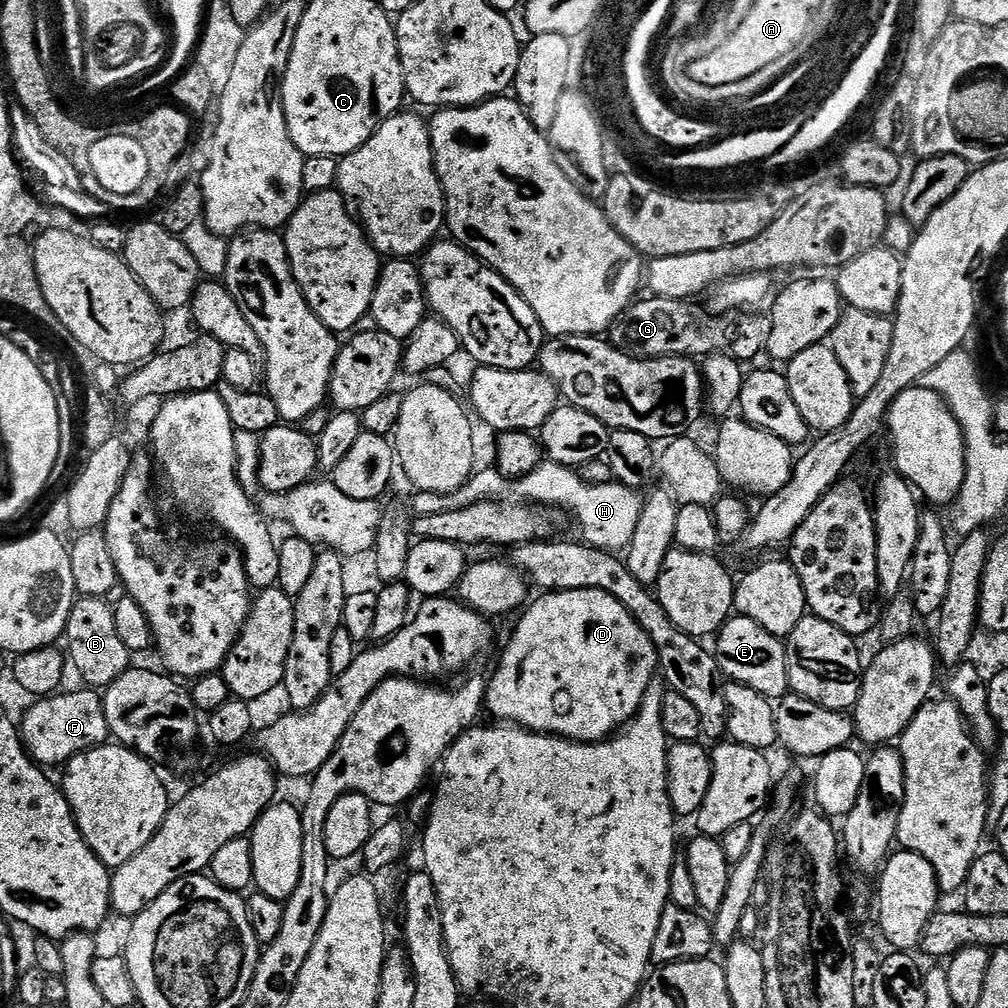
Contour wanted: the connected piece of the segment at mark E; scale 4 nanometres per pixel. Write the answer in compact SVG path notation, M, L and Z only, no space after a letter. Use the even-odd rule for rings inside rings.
M736 614L726 621L714 637L714 655L729 681L750 686L767 700L779 702L789 695L788 649L779 636L770 634L750 618Z

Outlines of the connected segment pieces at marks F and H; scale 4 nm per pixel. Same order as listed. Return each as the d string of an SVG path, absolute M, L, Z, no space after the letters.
M80 686L77 692L64 690L37 699L29 706L24 721L21 719L18 727L25 752L48 770L52 770L55 764L67 765L80 752L88 752L110 740L101 693L88 686Z
M541 462L532 472L520 479L510 480L503 476L495 467L481 472L473 472L467 482L453 492L416 492L413 495L411 511L416 516L442 514L446 510L462 510L466 506L474 506L483 500L503 501L512 486L512 492L517 501L527 502L537 506L547 506L549 509L565 508L572 512L576 524L580 527L583 543L594 548L609 550L624 550L634 538L634 526L638 526L640 512L644 509L641 493L635 488L628 488L619 482L612 484L591 484L579 476L580 472L571 467L553 462Z

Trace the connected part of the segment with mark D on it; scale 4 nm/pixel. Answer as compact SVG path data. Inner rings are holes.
M566 590L550 592L541 597L541 600L533 599L519 613L520 621L517 622L516 629L513 630L512 637L509 638L508 645L500 656L500 665L497 666L492 680L490 676L486 684L487 711L492 711L497 716L495 719L505 724L529 728L532 732L547 732L550 736L563 736L566 740L576 740L580 744L596 744L599 740L606 740L635 716L651 680L658 675L658 657L654 642L648 637L646 630L638 626L630 610L626 610L626 606L618 602L618 598L602 590Z

